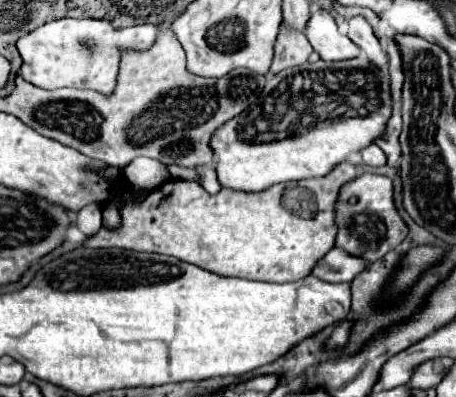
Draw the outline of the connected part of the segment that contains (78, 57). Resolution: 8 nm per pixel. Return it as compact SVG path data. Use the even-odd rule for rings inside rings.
M62 18L48 22L18 40L18 52L24 60L20 74L34 86L54 90L62 86L96 90L104 96L112 94L118 82L120 56L126 50L148 50L154 44L156 28L152 24L116 30L108 20Z

